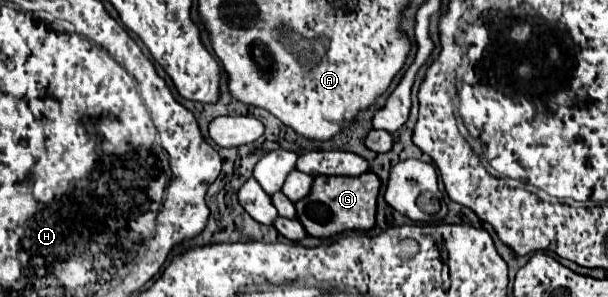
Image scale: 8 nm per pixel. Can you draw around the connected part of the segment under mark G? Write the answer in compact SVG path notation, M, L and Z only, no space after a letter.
M365 173L361 177L315 177L311 193L297 201L297 219L303 223L305 231L313 237L329 239L343 231L369 231L375 227L377 197L381 181L375 173Z

